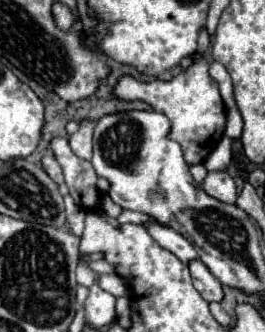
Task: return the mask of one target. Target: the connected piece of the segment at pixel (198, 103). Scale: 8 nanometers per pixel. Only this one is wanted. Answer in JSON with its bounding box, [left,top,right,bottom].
[116,58,226,164]

